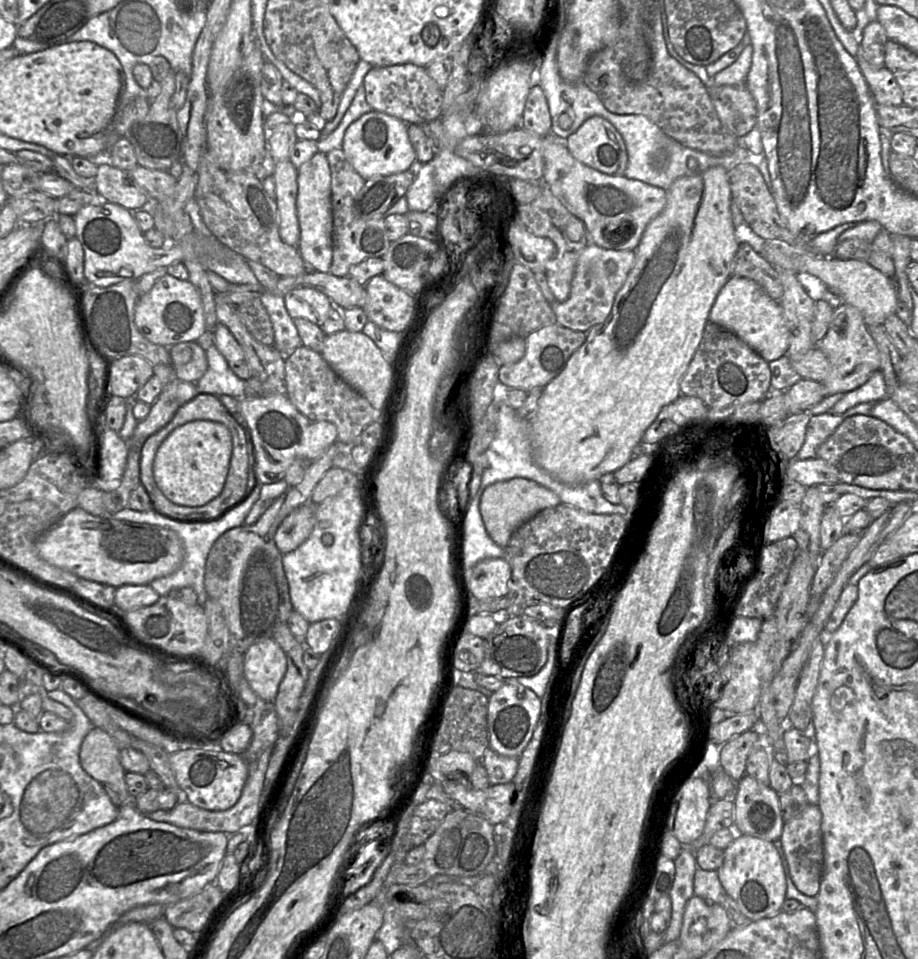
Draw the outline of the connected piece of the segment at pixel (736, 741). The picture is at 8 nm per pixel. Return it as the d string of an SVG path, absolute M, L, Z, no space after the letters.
M748 730L733 737L719 748L721 768L738 782L746 774L746 761L751 750L760 744L755 730Z

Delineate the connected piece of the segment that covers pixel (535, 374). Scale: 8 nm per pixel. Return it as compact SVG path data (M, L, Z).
M552 324L535 330L525 338L526 351L523 358L514 364L500 366L500 387L523 389L527 392L533 388L543 388L564 369L570 356L585 340L586 332L571 330L560 324Z

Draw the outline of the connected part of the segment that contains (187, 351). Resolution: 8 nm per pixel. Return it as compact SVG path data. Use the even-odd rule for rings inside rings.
M195 341L175 344L169 353L175 377L180 381L196 383L207 371L206 353Z

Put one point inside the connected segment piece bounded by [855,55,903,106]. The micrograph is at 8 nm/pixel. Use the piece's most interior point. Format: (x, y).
(883, 86)

